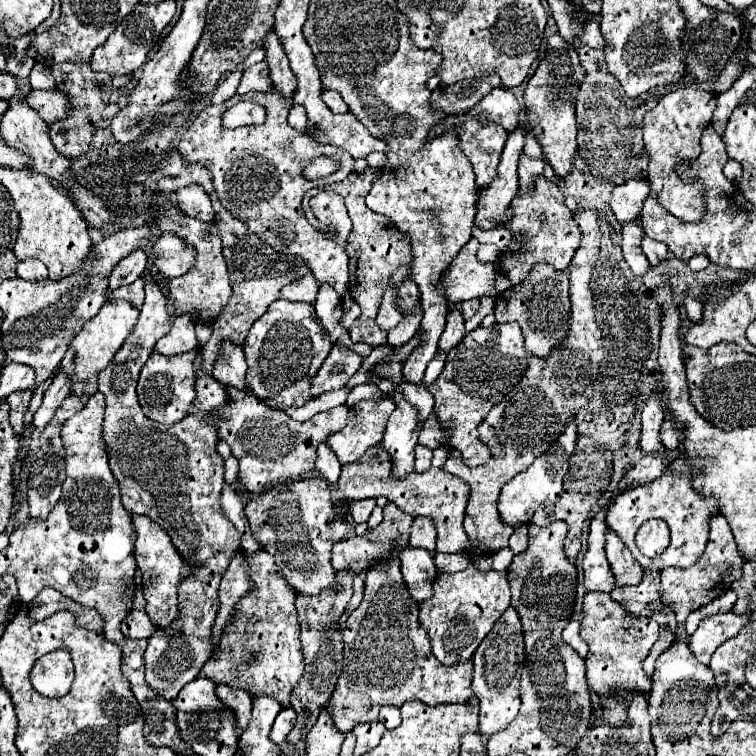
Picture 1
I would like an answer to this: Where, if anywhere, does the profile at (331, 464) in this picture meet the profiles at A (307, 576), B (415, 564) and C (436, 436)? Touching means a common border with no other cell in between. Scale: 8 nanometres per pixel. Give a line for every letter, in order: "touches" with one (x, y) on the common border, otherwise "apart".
A: touches (325, 479)
B: apart
C: apart

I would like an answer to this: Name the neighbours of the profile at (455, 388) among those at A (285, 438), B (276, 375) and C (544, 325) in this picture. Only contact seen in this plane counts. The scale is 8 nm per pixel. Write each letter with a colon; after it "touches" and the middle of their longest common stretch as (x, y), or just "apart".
A: apart
B: apart
C: touches (521, 331)

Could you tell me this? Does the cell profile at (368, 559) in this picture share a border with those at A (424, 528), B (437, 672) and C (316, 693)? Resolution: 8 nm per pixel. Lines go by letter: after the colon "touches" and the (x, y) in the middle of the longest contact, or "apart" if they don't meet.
A: touches (410, 530)
B: touches (380, 564)
C: touches (344, 571)

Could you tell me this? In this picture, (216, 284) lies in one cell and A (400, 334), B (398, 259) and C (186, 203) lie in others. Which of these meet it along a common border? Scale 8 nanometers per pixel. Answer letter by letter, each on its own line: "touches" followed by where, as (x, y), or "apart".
A: apart
B: apart
C: touches (190, 216)

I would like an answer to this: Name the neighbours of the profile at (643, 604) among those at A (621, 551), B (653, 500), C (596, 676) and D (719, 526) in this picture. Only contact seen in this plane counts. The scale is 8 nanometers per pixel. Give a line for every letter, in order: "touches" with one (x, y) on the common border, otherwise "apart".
A: touches (632, 585)
B: touches (652, 568)
C: touches (653, 644)
D: touches (667, 607)

